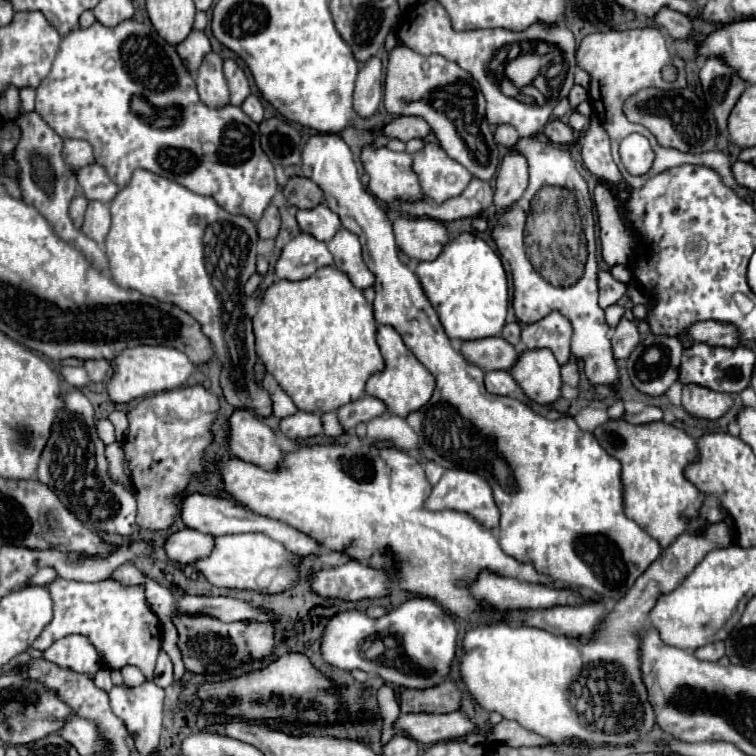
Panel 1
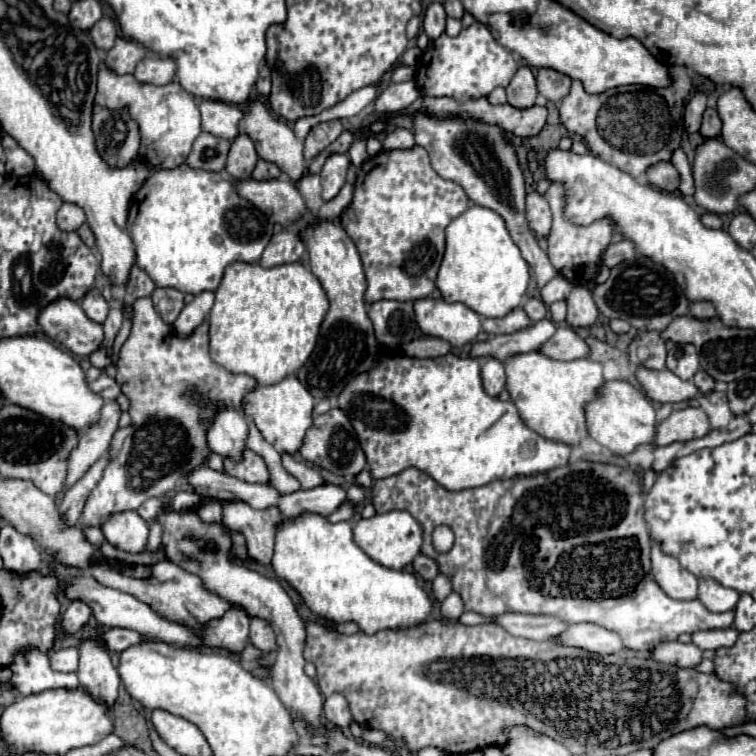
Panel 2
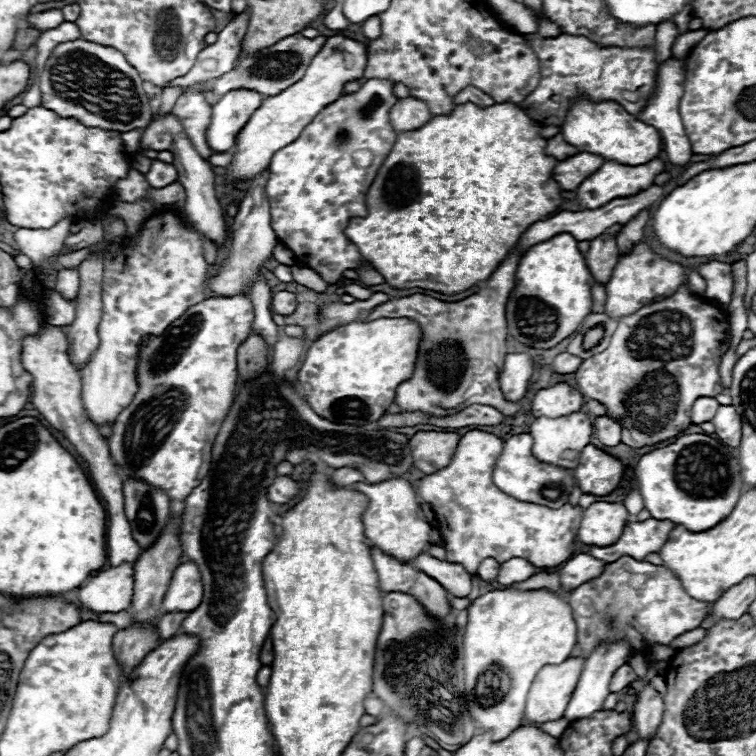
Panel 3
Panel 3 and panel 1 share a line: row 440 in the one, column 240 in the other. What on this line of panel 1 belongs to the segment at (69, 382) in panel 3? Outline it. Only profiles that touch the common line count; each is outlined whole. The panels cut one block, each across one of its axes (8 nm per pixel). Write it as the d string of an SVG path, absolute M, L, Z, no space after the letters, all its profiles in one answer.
M226 60L224 62L224 76L226 76L228 88L230 88L230 104L242 106L242 102L250 96L250 86L248 86L246 74L236 66L234 60Z

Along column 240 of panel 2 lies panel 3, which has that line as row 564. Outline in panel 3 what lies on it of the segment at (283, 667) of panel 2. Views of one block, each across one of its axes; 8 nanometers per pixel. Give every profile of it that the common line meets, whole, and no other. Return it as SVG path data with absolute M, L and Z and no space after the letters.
M576 554L568 558L564 564L556 568L560 576L560 584L564 588L576 588L578 584L584 584L586 580L592 580L594 576L600 576L606 568L606 562L596 560L590 554Z

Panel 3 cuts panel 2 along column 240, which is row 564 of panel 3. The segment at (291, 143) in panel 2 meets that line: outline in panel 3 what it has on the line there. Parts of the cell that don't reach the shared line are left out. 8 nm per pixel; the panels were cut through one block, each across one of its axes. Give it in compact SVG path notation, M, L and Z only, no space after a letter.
M120 564L118 568L98 570L80 588L80 606L94 612L120 612L132 606L134 596L134 566Z

